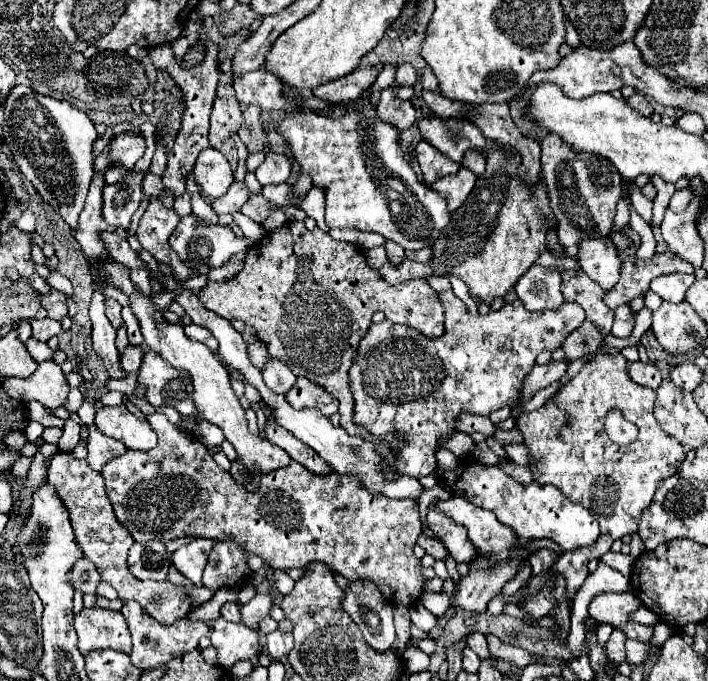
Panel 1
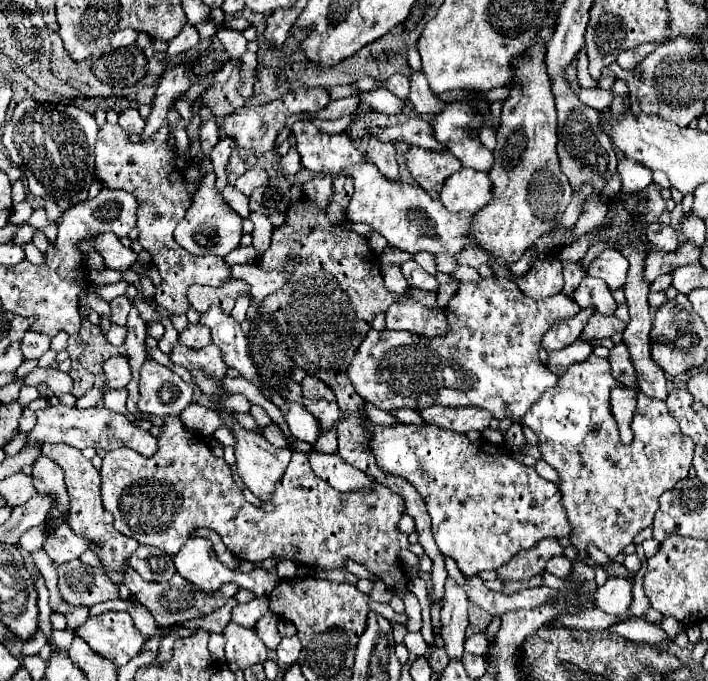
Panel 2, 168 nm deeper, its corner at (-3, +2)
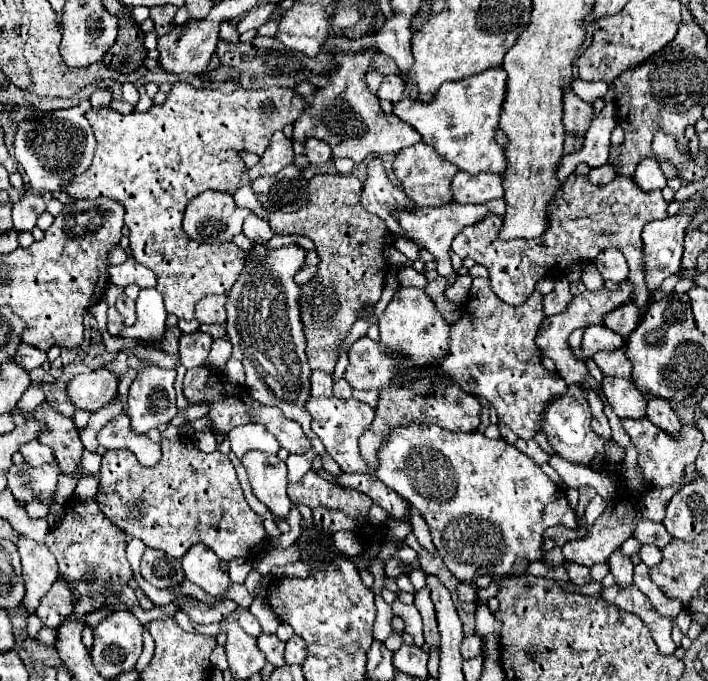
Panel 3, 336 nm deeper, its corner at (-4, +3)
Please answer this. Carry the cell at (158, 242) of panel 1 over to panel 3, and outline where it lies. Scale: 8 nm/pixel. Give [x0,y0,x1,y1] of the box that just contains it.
[63,82,303,320]

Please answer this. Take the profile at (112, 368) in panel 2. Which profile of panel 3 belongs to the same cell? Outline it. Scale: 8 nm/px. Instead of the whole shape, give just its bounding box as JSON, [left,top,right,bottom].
[67,368,117,412]

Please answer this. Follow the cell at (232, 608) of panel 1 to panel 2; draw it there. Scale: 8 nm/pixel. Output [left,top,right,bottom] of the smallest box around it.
[232,597,268,627]

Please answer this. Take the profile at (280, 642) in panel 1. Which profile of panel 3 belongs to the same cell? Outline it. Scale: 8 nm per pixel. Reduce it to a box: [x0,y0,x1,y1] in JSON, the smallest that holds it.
[285,636,307,664]

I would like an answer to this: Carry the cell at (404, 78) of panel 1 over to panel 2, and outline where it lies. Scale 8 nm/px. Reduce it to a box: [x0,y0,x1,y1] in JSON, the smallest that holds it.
[386,75,410,99]

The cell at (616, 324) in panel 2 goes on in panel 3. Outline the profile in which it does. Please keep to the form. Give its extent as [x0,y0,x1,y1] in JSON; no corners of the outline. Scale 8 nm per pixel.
[605,302,641,338]

